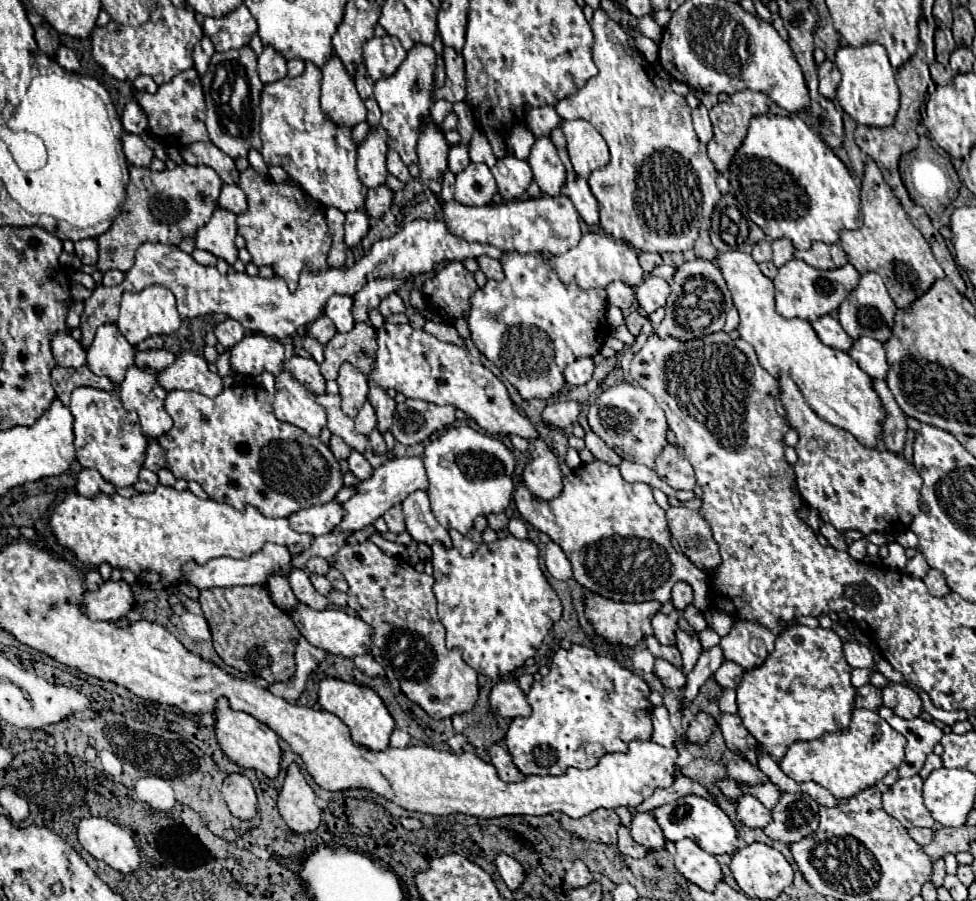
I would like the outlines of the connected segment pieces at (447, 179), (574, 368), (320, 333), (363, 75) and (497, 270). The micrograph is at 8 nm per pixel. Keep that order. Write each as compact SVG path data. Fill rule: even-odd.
M448 170L444 174L444 182L442 182L442 192L440 192L440 202L446 204L454 198L454 174Z
M578 358L570 366L566 366L564 376L570 386L580 386L580 384L586 384L592 380L592 372L594 372L594 360L592 358Z
M320 316L314 324L308 326L306 334L314 340L318 340L322 346L326 346L330 342L330 338L336 334L336 328L332 324L332 320L328 320L328 316Z
M360 64L358 66L358 72L354 76L354 82L356 82L356 88L358 88L358 94L366 100L366 98L372 98L372 90L374 90L374 80L368 76L366 68Z
M480 256L478 264L480 264L480 270L486 274L486 278L492 278L492 280L502 280L504 278L502 264L498 260L494 260L490 256Z

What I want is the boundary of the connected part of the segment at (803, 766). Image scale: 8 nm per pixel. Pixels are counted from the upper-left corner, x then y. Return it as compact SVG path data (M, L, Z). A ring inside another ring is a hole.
M854 710L852 722L846 730L824 734L810 742L794 742L788 748L788 754L780 760L782 770L796 782L814 780L830 790L838 800L848 800L860 790L874 786L888 772L896 770L904 762L906 740L896 732L878 712L872 710Z

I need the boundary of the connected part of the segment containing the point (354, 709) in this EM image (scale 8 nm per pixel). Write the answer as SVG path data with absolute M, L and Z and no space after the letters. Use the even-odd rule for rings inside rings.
M324 678L320 682L320 690L318 690L318 704L322 710L336 714L348 726L354 744L364 746L374 752L388 748L388 740L394 730L394 718L390 716L384 702L372 688L350 684L350 682L336 680L336 678Z

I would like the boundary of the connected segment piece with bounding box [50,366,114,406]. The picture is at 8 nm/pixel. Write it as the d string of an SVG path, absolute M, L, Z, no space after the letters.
M54 366L52 372L52 386L56 390L56 396L62 400L64 406L70 404L70 394L72 390L81 386L94 387L106 392L112 392L112 382L106 376L96 376L88 366L80 366L80 368L60 368Z

